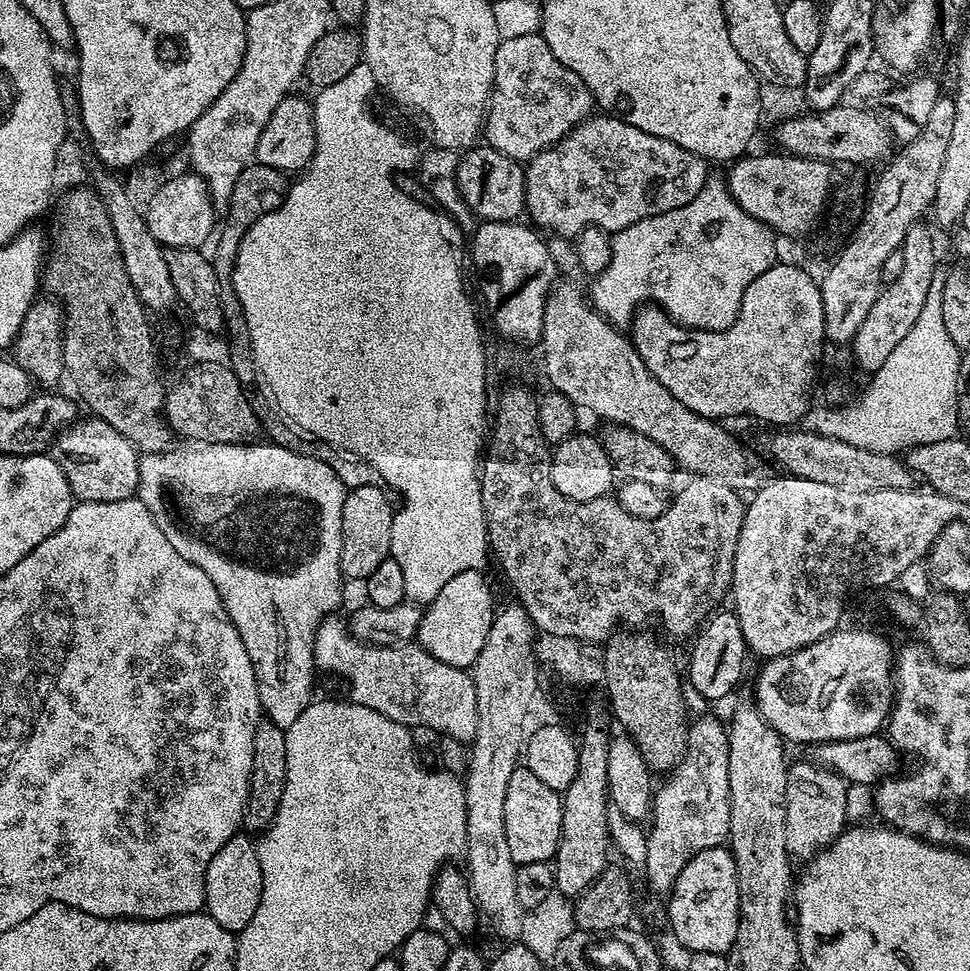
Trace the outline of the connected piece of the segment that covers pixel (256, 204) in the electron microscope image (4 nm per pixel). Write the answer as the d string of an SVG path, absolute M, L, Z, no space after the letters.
M253 162L238 174L238 182L234 182L234 190L228 199L228 207L223 213L224 228L232 236L215 237L216 249L210 252L210 259L214 266L214 274L220 283L220 302L224 305L229 317L241 315L240 303L236 297L236 291L232 289L232 267L236 265L236 255L240 249L240 237L246 235L250 226L258 218L262 218L268 212L273 212L284 200L284 193L288 191L289 177L283 171L264 165L261 162Z

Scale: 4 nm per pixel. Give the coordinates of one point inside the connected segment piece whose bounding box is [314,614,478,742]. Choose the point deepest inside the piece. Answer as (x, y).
(411, 687)

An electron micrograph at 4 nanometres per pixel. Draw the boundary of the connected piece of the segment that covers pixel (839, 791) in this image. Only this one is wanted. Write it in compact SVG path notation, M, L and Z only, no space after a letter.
M792 764L786 782L786 850L789 857L807 862L831 846L849 823L846 796L848 781L823 764Z

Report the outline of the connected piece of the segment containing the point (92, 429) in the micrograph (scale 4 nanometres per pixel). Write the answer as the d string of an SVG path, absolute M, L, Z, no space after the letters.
M95 418L77 419L56 437L50 455L64 472L73 497L80 502L122 502L136 496L141 453L114 426Z

